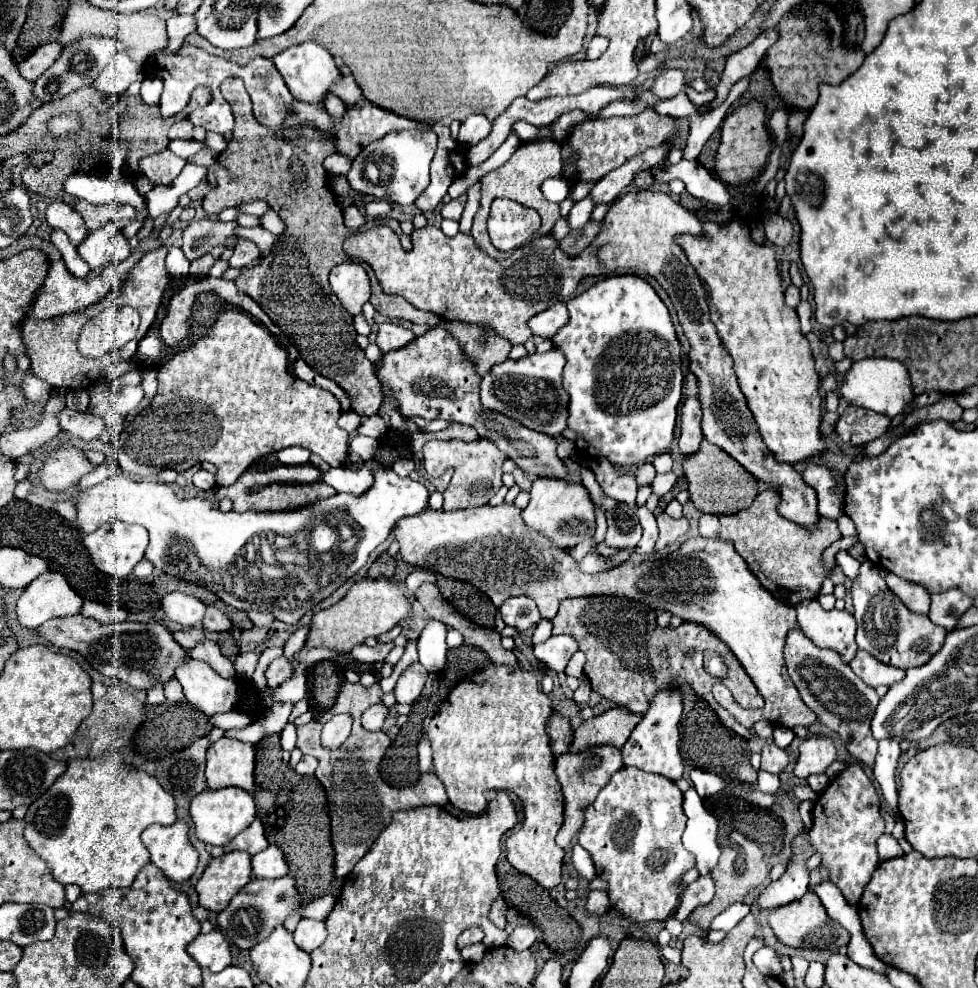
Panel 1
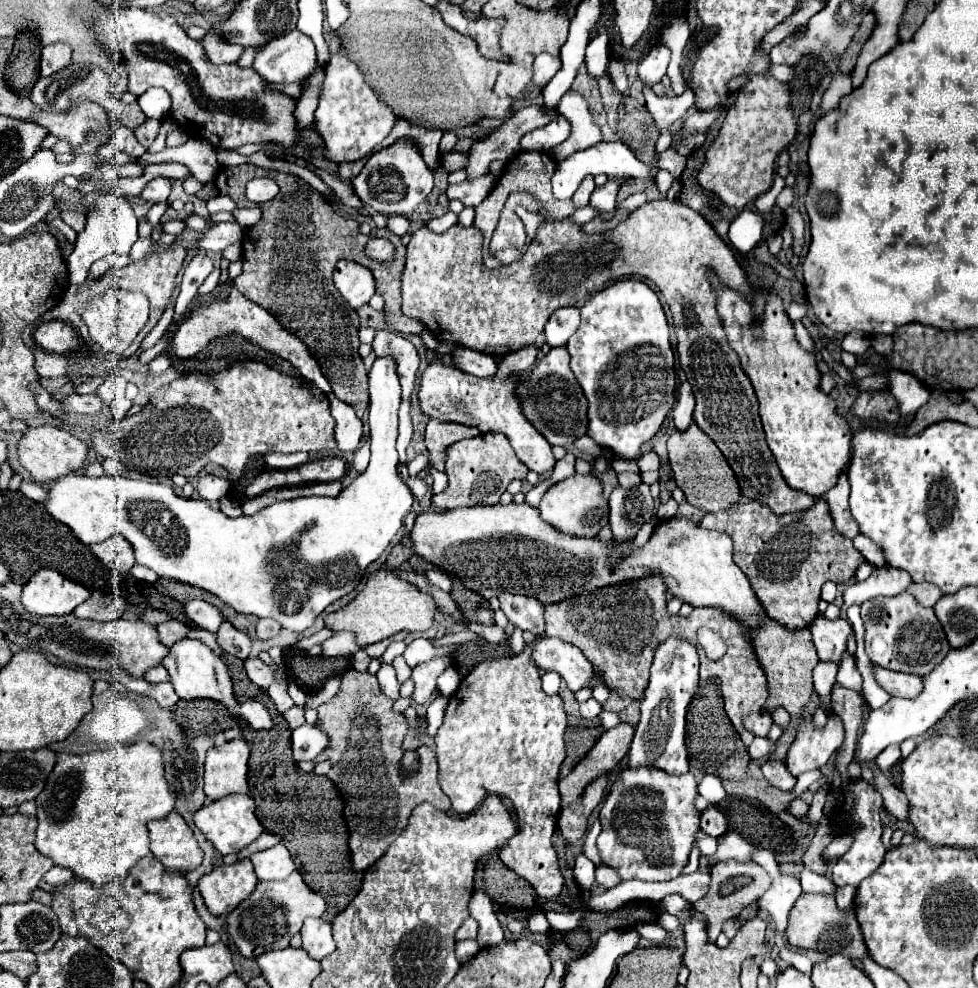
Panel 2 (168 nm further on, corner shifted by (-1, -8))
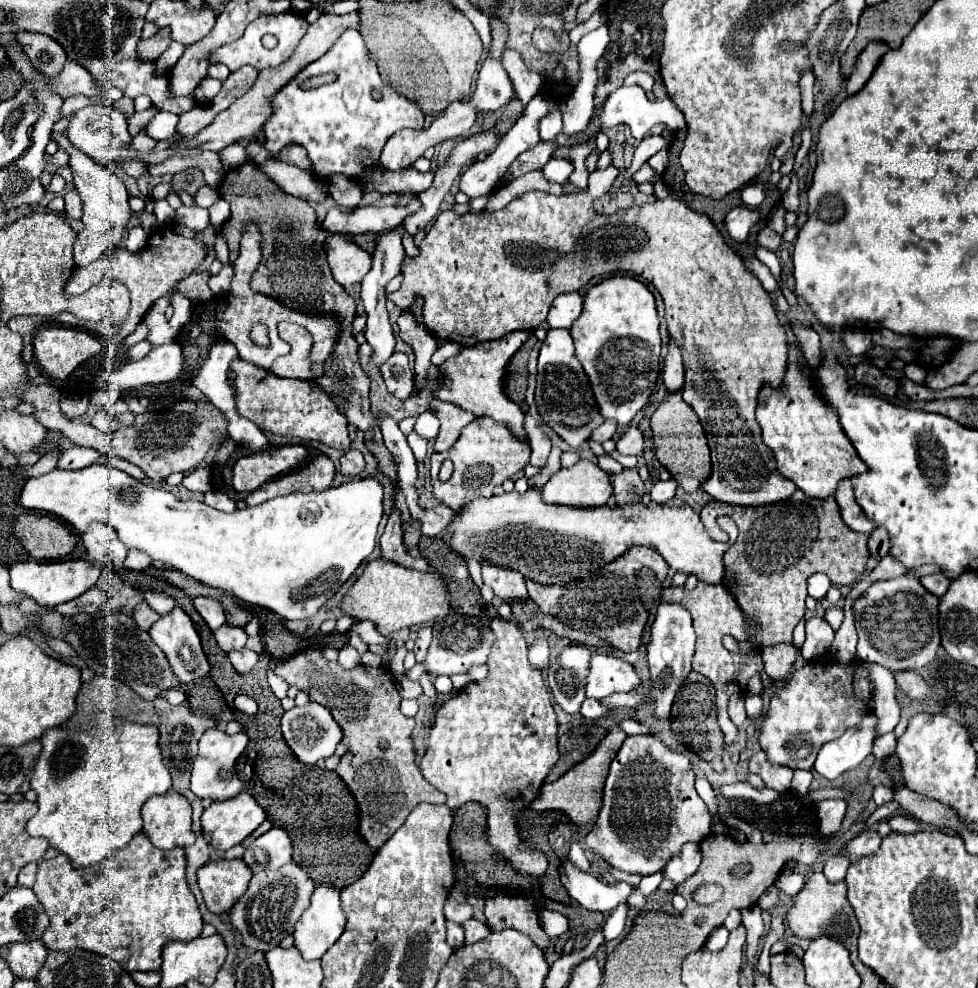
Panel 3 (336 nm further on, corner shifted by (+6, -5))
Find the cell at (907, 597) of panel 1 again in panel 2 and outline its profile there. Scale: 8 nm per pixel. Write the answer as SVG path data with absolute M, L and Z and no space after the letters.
M921 582L921 584L911 584L909 588L907 588L915 598L917 598L917 602L919 604L923 604L923 606L935 606L935 602L943 596L941 594L941 590L937 588L937 586L933 586L931 582Z

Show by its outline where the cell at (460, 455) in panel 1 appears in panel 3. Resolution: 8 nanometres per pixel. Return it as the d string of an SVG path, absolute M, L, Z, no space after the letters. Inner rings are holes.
M486 417L474 419L470 425L464 427L460 439L454 443L454 447L450 451L434 453L430 457L434 497L442 505L448 505L450 509L456 511L468 501L474 501L478 497L490 497L492 489L496 485L502 485L504 479L512 479L516 473L524 471L528 461L530 461L530 447L518 443L506 427L502 427L500 423L494 423L492 419L486 419ZM446 459L450 459L454 463L454 473L448 481L440 481L438 471Z

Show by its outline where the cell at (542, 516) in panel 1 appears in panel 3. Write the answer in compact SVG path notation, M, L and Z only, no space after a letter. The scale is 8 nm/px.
M580 459L574 467L560 469L542 487L542 501L582 509L602 507L612 495L608 477L610 475L592 461Z

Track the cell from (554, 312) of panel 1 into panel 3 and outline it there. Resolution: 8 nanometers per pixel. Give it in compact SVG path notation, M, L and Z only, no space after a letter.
M580 293L558 295L550 307L546 323L550 329L570 329L580 313L582 313L582 295Z

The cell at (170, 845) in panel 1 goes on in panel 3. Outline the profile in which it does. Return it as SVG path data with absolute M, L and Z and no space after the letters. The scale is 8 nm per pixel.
M170 789L166 795L146 801L146 807L142 807L142 831L158 849L188 849L194 845L190 817L192 809L188 799Z

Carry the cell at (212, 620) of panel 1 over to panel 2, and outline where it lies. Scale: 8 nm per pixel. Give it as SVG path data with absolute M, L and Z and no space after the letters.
M229 622L221 624L217 632L217 644L221 646L223 652L233 654L241 660L245 660L251 654L251 638L245 632L233 628Z

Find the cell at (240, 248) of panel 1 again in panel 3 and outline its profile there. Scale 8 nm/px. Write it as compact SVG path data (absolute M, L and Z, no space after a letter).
M224 265L224 267L220 269L220 273L216 273L216 275L210 277L208 285L210 285L212 293L224 295L224 293L230 289L230 279L232 279L232 267L230 267L230 265Z

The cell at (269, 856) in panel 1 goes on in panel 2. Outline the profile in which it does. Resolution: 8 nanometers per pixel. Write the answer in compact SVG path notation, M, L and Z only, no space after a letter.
M281 842L267 850L251 854L249 860L253 862L259 880L283 880L295 870L295 862Z

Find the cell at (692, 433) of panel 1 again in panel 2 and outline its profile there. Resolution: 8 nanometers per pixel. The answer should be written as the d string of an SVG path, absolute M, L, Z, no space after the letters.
M681 382L677 386L677 402L673 406L673 420L677 430L689 428L693 422L693 408L695 408L695 396L689 382Z

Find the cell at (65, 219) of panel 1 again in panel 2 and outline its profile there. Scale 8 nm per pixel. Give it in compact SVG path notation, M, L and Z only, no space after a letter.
M63 210L61 212L61 218L79 234L83 232L83 226L85 226L85 214L79 212L79 210Z

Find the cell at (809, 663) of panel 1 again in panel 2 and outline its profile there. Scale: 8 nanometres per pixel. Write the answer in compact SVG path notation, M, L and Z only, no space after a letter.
M875 772L875 778L877 778L877 790L883 796L887 812L893 814L897 820L907 820L907 816L909 816L909 802L905 798L905 794L901 790L897 790L883 774Z

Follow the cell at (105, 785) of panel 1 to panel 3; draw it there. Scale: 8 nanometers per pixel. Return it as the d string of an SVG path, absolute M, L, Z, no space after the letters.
M122 723L116 729L98 729L68 733L66 727L54 727L42 735L42 755L36 761L32 789L38 793L38 813L26 823L26 833L48 839L50 847L64 853L72 867L90 867L102 863L112 853L124 849L136 833L142 831L142 805L154 795L166 795L172 779L162 765L158 749L158 731L152 725Z

